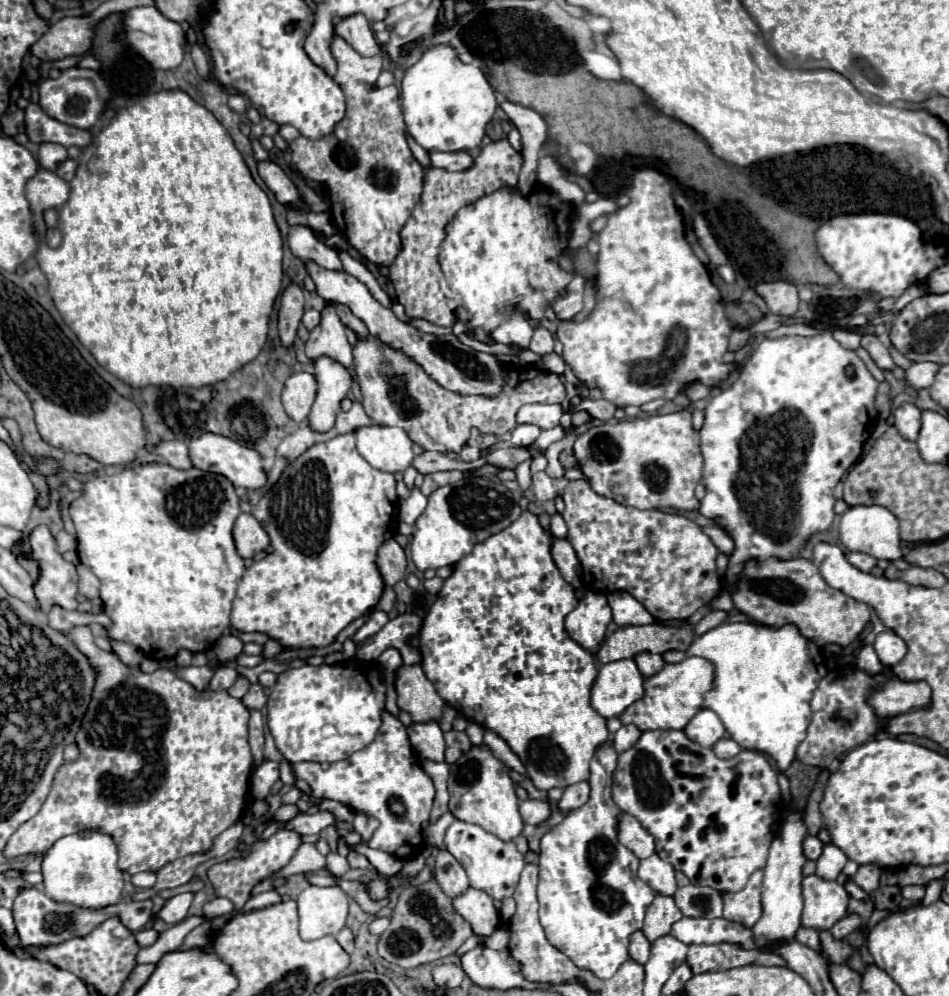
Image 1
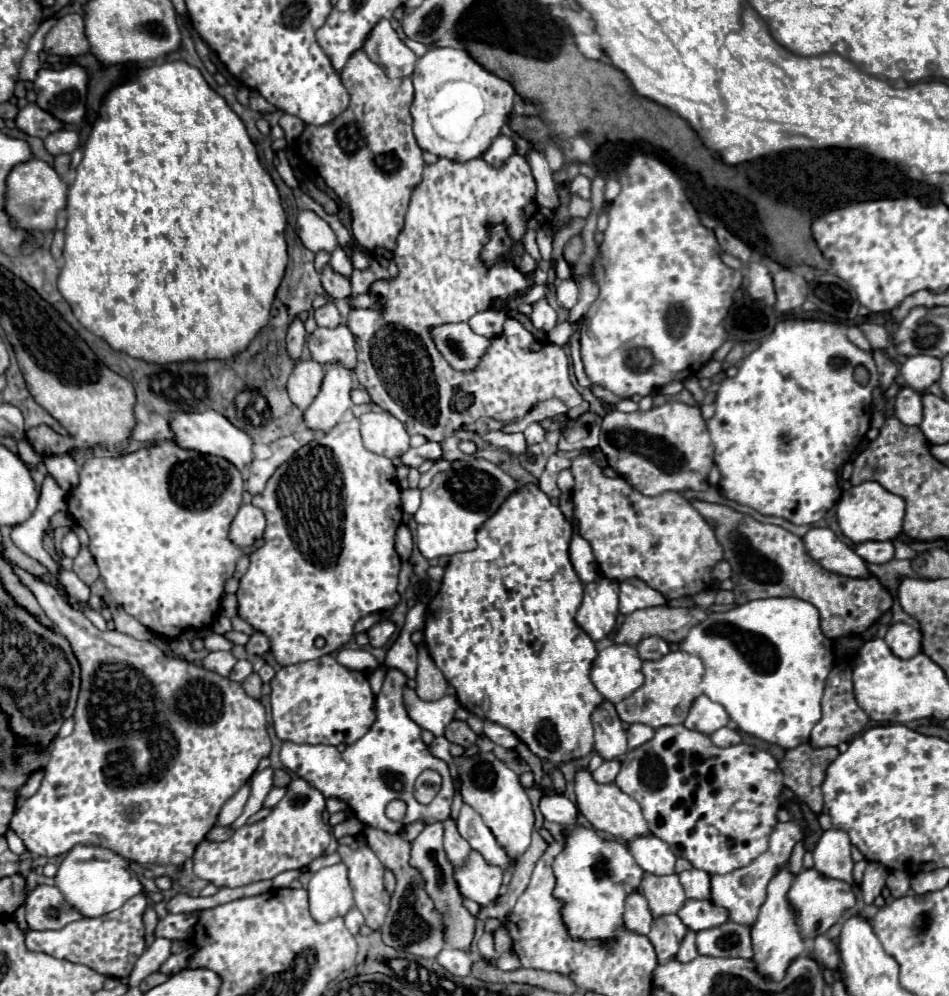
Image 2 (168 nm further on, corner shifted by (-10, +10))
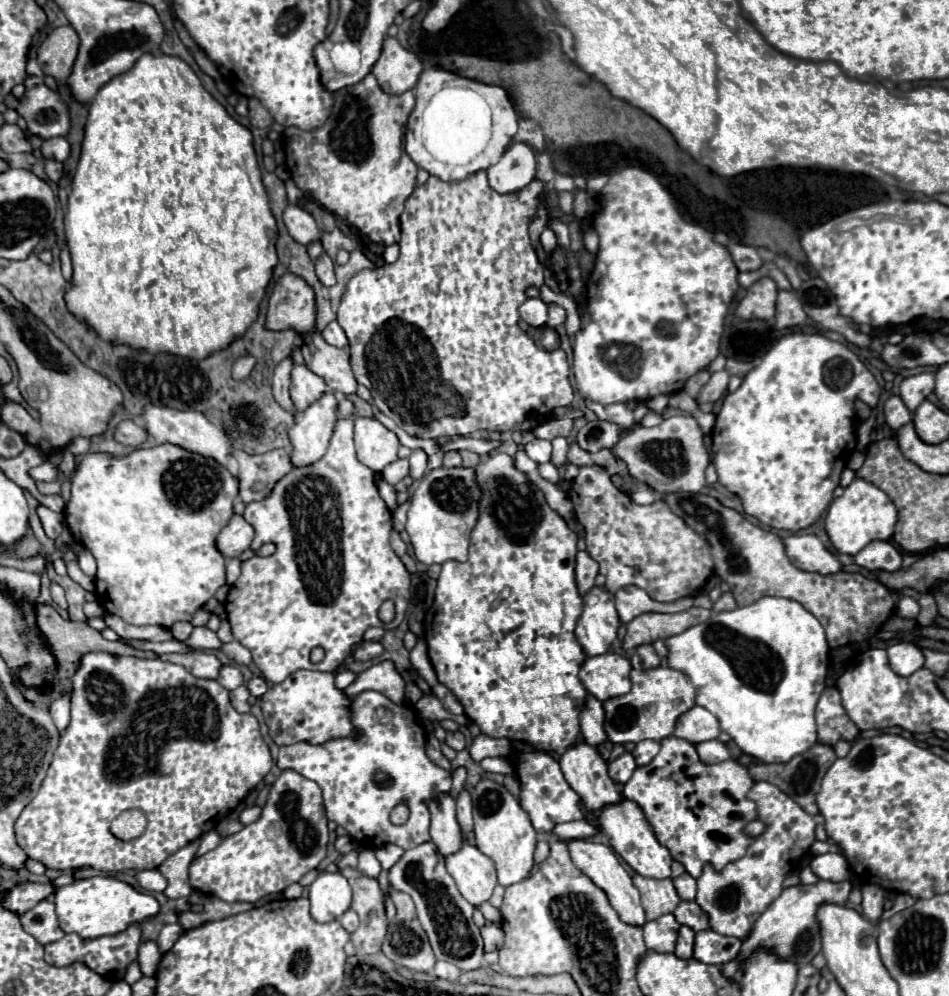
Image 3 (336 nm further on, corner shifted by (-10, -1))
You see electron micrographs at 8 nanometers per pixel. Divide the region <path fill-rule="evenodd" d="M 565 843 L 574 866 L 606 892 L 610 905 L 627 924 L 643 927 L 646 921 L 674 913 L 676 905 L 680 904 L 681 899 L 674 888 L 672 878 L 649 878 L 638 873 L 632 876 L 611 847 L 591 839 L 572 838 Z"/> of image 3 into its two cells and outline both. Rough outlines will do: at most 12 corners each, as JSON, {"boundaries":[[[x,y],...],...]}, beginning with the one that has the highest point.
{"boundaries":[[[572,838],[574,866],[606,892],[627,924],[646,915],[632,875],[612,848]],[[634,873],[646,921],[681,902],[672,878]]]}

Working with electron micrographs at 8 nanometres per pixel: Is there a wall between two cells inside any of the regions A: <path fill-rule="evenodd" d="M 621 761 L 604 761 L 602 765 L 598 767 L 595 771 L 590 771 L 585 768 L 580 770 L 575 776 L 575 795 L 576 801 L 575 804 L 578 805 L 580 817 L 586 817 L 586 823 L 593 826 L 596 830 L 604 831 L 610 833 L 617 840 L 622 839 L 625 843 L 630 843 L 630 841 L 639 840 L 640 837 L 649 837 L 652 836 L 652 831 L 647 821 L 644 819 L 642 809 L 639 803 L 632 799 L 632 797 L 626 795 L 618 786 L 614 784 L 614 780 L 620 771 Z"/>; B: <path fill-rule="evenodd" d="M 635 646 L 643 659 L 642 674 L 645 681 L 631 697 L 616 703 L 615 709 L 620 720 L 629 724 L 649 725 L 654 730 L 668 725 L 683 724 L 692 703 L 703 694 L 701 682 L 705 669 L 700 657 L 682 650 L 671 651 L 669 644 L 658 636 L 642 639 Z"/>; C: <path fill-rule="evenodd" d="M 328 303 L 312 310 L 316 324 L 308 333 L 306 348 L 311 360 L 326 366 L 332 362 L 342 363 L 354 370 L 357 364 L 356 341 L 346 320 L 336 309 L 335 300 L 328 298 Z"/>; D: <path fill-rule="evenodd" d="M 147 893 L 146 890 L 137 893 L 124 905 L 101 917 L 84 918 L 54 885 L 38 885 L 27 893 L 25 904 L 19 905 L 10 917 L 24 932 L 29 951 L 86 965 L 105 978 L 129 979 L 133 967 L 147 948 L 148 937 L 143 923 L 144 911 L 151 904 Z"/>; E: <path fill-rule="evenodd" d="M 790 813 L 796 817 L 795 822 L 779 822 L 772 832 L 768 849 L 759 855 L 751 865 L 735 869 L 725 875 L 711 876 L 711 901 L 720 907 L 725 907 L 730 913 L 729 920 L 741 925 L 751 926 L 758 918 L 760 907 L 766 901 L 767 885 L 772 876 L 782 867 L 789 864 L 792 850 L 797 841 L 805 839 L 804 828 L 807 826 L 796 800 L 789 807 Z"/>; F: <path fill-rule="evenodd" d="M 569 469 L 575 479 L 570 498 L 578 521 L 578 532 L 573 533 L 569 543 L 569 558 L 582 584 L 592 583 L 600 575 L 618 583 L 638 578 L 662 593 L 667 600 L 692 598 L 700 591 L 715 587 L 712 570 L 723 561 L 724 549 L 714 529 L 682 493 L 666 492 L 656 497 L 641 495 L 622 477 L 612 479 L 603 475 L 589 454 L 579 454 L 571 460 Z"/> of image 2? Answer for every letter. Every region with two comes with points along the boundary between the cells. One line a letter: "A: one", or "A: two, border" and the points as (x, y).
A: two, border (591, 773), (591, 776), (597, 782), (613, 783)
B: two, border (670, 652), (659, 659), (643, 661)
C: two, border (345, 320), (331, 327), (315, 327)
D: two, border (25, 904), (25, 921), (32, 928), (38, 930), (61, 928), (74, 920), (83, 918)
E: one
F: two, border (577, 533), (591, 548), (600, 574)

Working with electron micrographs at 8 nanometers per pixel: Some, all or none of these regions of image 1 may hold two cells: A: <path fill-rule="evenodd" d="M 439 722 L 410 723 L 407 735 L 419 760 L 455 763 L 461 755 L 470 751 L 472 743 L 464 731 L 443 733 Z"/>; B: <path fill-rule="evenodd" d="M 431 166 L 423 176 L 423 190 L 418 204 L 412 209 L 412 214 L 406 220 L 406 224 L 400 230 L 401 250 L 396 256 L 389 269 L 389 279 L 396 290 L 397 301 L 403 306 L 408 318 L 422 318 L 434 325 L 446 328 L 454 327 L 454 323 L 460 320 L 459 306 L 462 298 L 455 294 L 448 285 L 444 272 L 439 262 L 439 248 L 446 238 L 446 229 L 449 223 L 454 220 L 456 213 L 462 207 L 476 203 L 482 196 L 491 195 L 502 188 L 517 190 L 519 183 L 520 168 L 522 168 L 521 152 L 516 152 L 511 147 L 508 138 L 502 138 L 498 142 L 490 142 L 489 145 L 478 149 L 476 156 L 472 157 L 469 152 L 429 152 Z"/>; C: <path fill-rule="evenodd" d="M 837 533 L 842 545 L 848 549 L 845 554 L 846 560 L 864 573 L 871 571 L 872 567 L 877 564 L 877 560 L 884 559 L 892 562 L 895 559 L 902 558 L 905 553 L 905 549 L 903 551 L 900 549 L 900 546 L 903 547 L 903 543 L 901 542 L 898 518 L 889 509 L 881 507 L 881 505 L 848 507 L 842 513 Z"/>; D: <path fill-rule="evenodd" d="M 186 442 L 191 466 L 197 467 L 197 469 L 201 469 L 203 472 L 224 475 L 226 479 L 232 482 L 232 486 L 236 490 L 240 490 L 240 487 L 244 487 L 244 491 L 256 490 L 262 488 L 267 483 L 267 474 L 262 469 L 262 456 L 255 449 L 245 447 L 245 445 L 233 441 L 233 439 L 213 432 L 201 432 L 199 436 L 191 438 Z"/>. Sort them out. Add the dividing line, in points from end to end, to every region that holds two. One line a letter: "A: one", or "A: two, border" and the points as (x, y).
A: two, border (443, 733), (443, 759), (445, 761)
B: two, border (475, 156), (473, 163), (463, 170), (451, 171), (431, 166)
C: two, border (848, 552), (865, 552), (877, 559)
D: one

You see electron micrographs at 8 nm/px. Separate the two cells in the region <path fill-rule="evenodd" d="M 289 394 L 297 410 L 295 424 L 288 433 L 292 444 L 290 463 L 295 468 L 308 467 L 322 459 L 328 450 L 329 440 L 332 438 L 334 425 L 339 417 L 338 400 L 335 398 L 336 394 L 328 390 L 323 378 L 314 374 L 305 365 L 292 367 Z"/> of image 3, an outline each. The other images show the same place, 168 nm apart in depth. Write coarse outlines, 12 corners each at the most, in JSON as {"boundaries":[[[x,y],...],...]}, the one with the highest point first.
{"boundaries":[[[294,365],[289,394],[297,413],[328,390],[323,378]],[[327,390],[297,413],[288,433],[292,467],[324,457],[338,420]]]}

